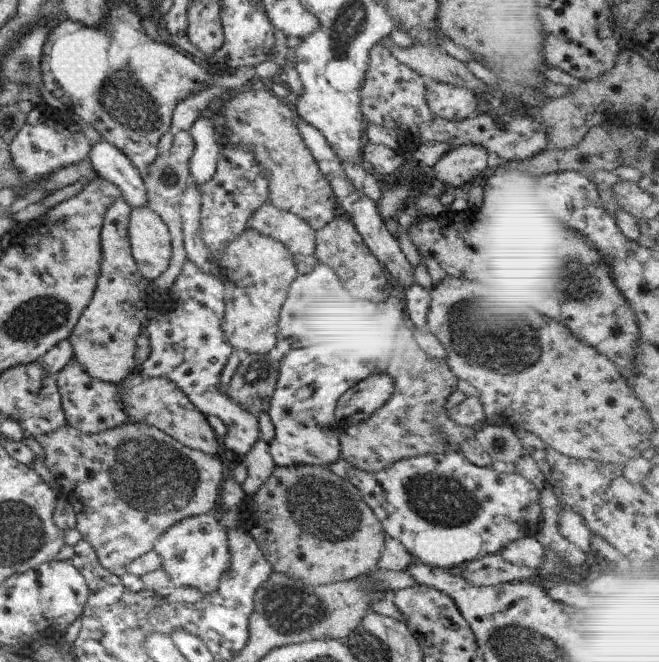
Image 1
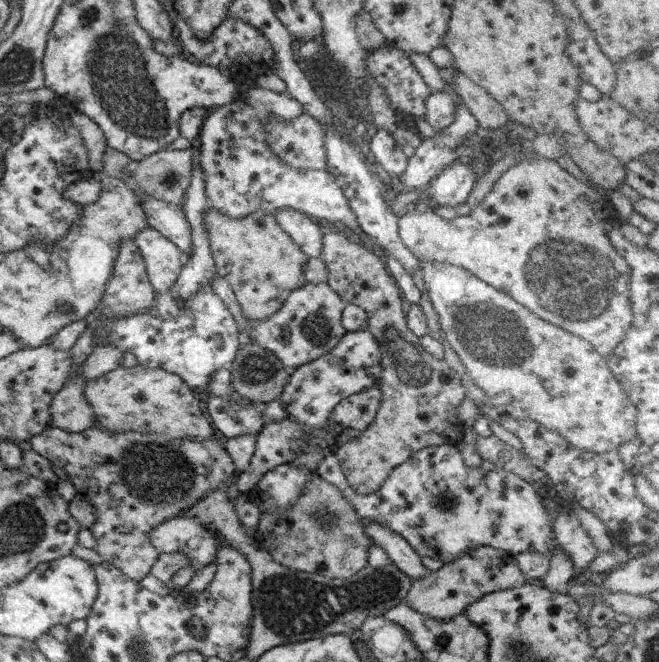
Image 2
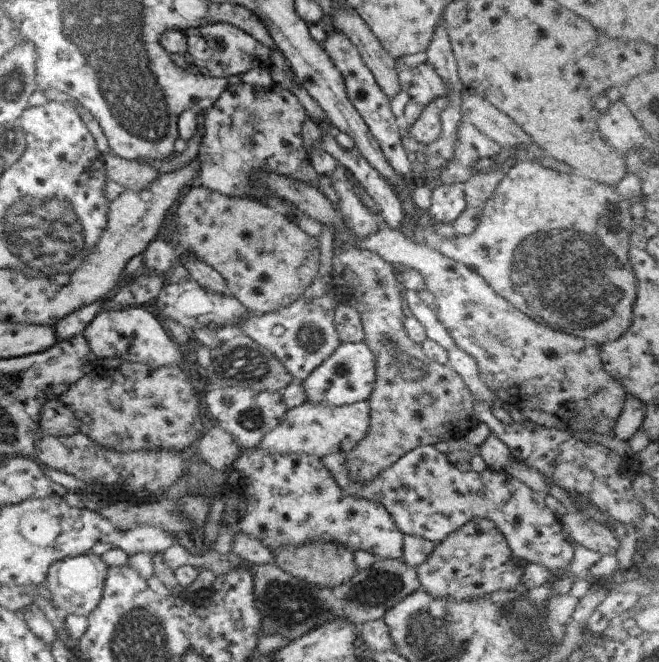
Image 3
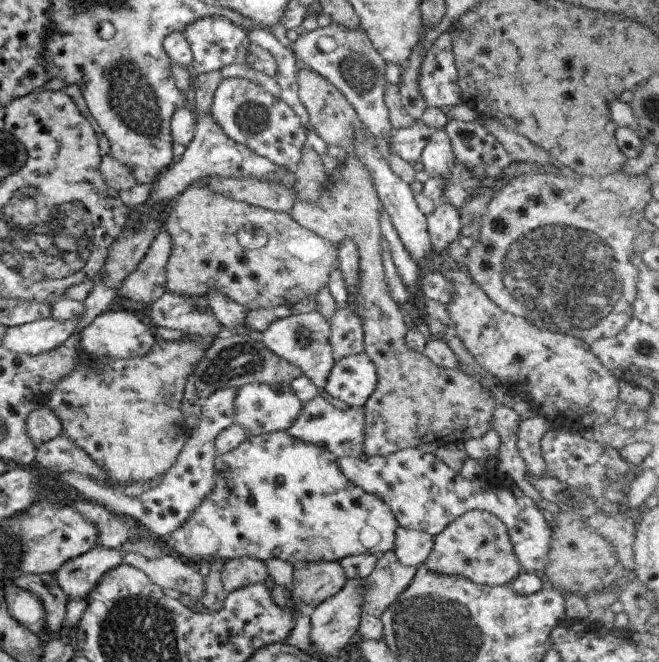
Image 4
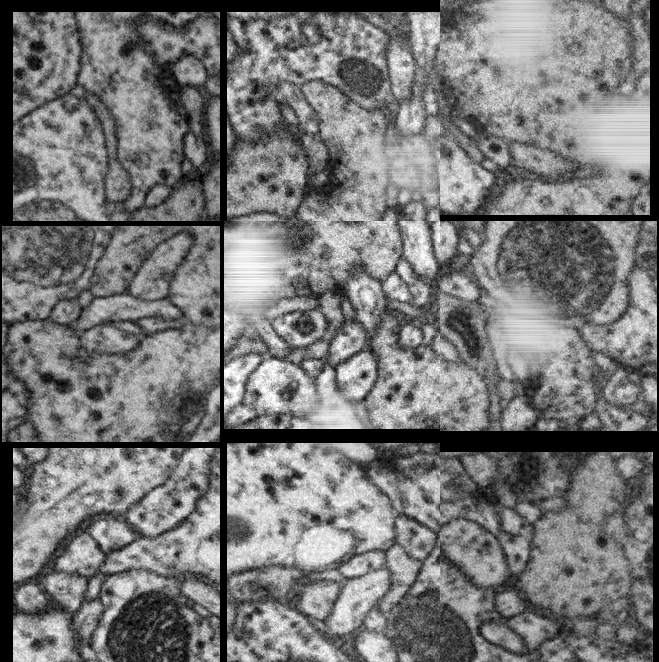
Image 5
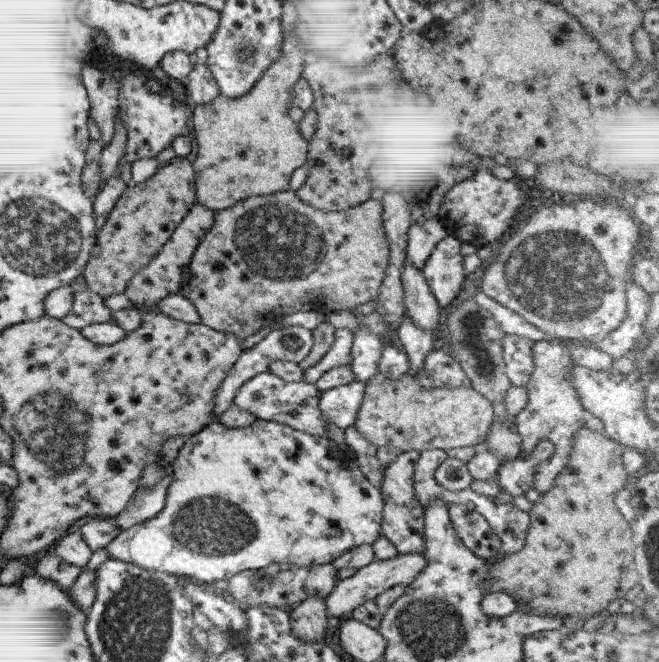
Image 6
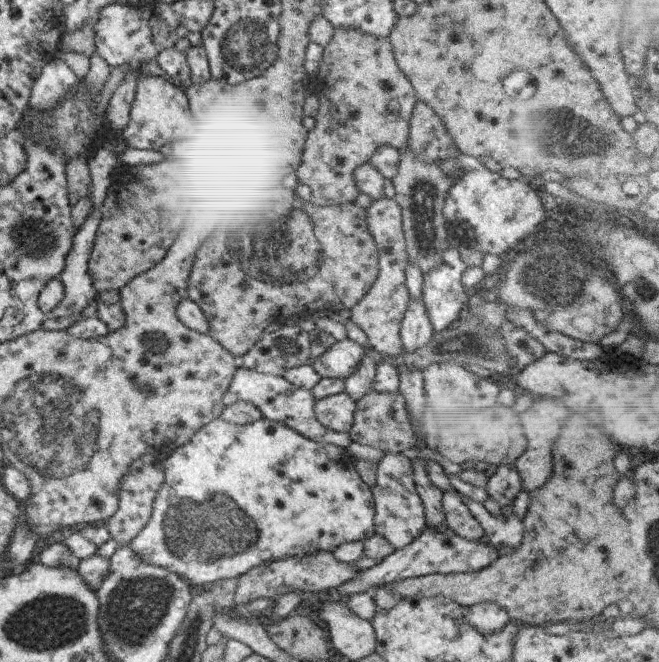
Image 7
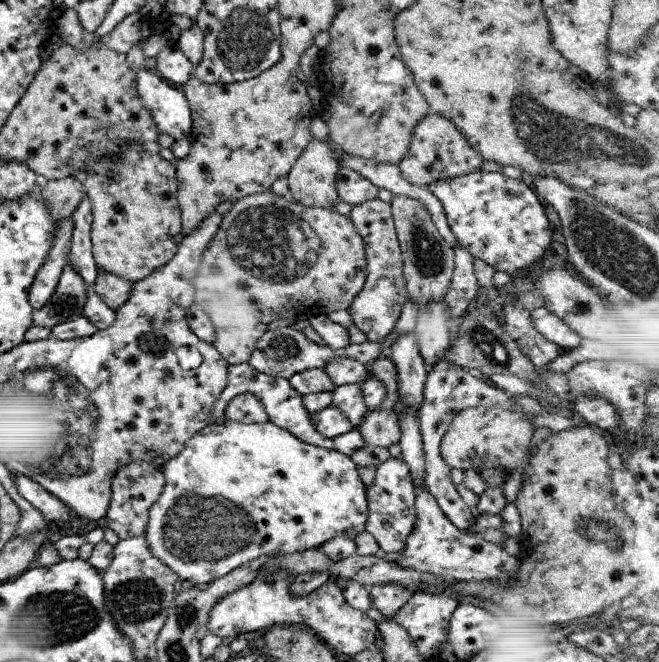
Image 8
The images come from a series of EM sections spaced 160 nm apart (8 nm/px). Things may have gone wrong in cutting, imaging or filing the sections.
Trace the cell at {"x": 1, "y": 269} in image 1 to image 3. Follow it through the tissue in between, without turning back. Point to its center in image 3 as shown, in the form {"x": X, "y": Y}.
{"x": 135, "y": 219}

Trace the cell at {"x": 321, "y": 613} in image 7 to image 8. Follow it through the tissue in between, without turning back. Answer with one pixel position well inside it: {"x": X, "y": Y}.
{"x": 267, "y": 601}

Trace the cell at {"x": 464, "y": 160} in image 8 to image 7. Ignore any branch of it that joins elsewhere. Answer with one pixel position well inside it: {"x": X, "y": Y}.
{"x": 428, "y": 137}

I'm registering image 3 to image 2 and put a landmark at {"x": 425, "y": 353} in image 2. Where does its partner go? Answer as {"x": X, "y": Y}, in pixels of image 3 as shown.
{"x": 425, "y": 353}

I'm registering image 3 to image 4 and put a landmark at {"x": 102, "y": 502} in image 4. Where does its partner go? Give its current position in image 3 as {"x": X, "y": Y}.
{"x": 102, "y": 502}

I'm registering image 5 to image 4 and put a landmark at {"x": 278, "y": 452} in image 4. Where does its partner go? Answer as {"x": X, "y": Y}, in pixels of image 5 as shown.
{"x": 285, "y": 453}

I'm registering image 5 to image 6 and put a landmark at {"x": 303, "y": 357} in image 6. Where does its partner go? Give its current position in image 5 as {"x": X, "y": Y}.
{"x": 307, "y": 344}

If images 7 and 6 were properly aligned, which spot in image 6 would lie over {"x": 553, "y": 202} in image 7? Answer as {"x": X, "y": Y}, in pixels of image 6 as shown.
{"x": 553, "y": 202}

